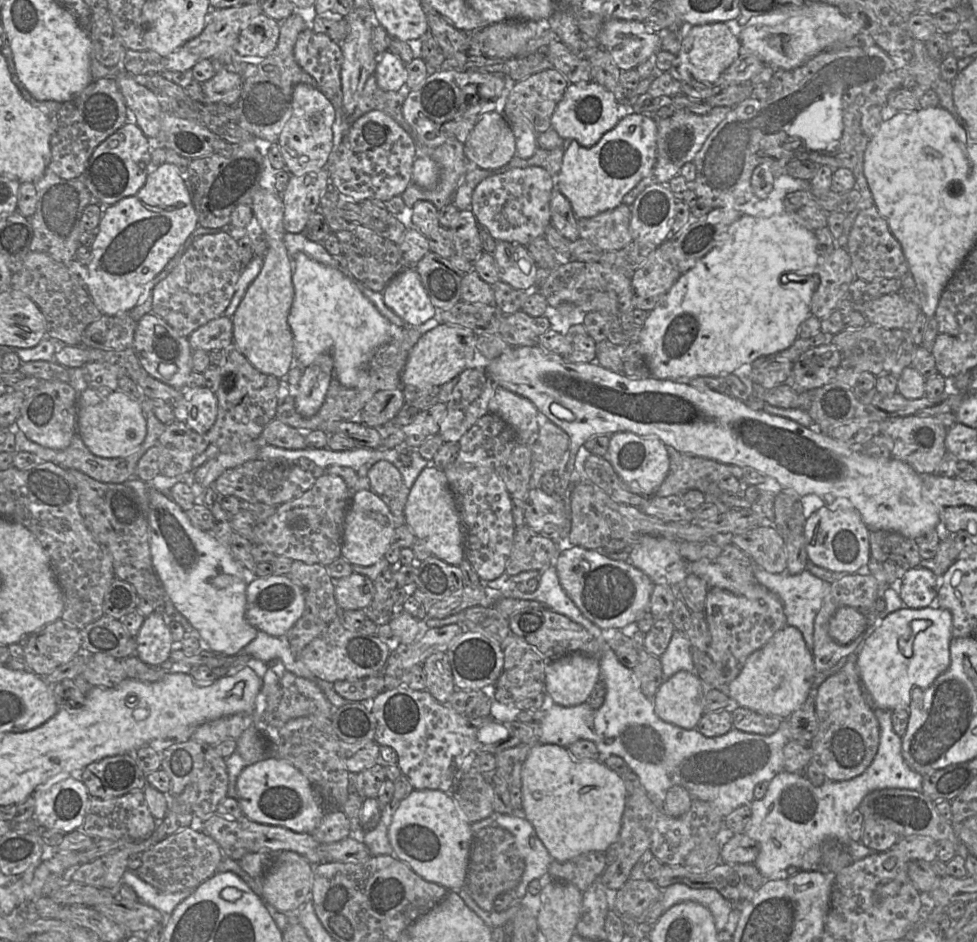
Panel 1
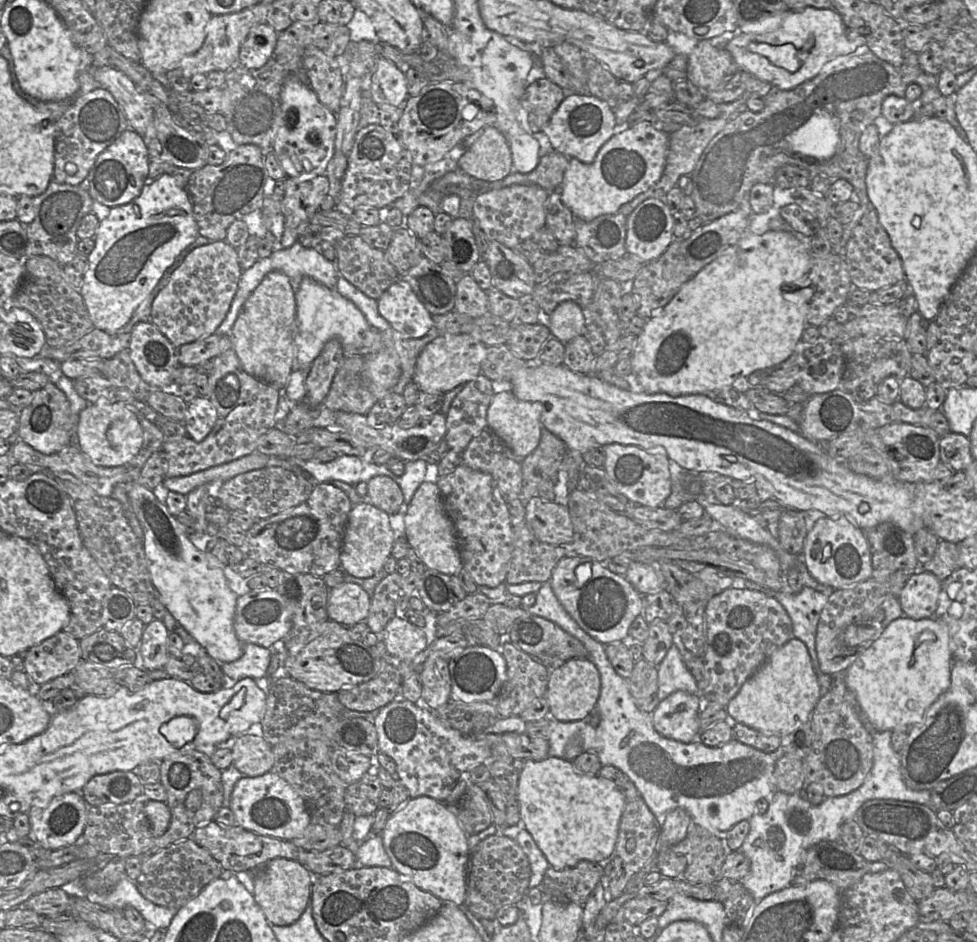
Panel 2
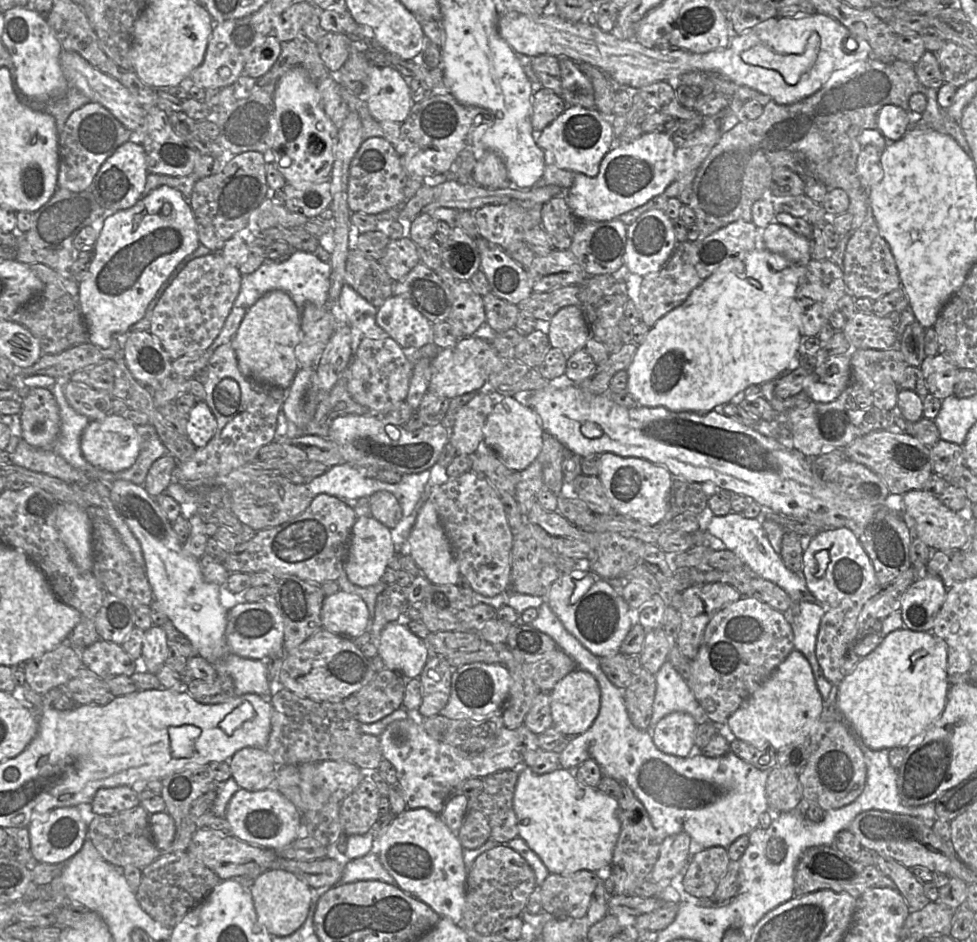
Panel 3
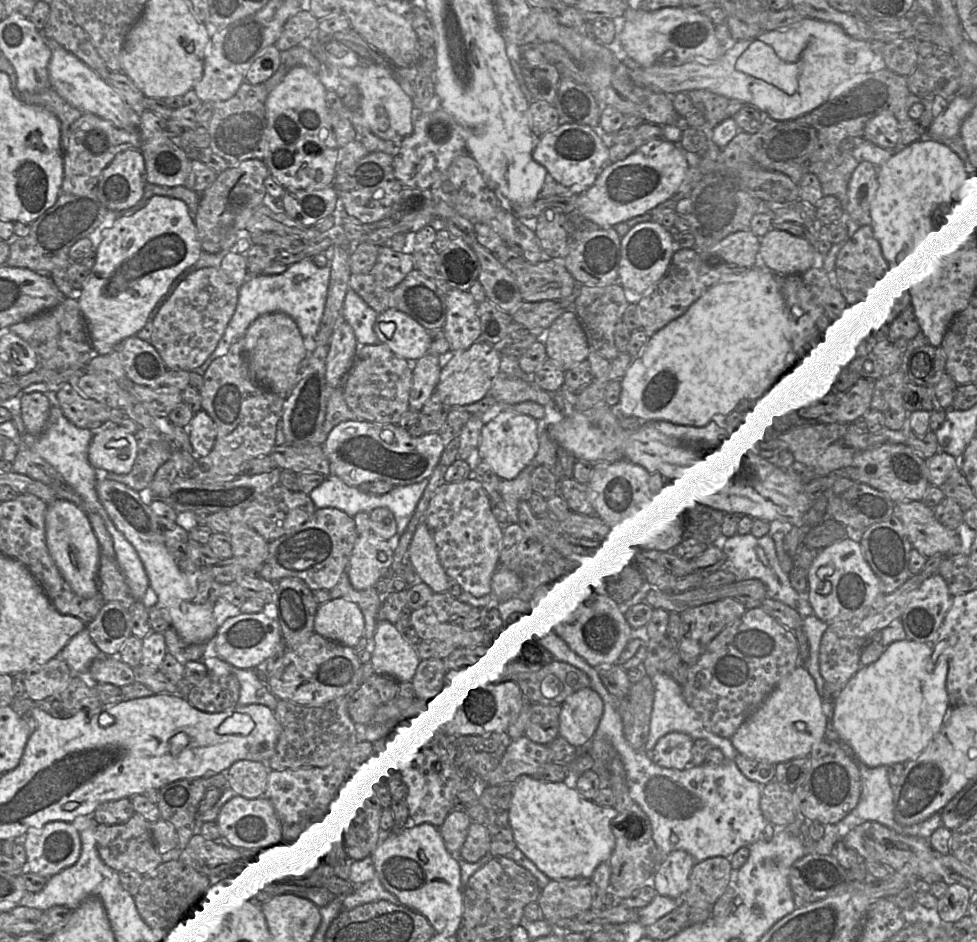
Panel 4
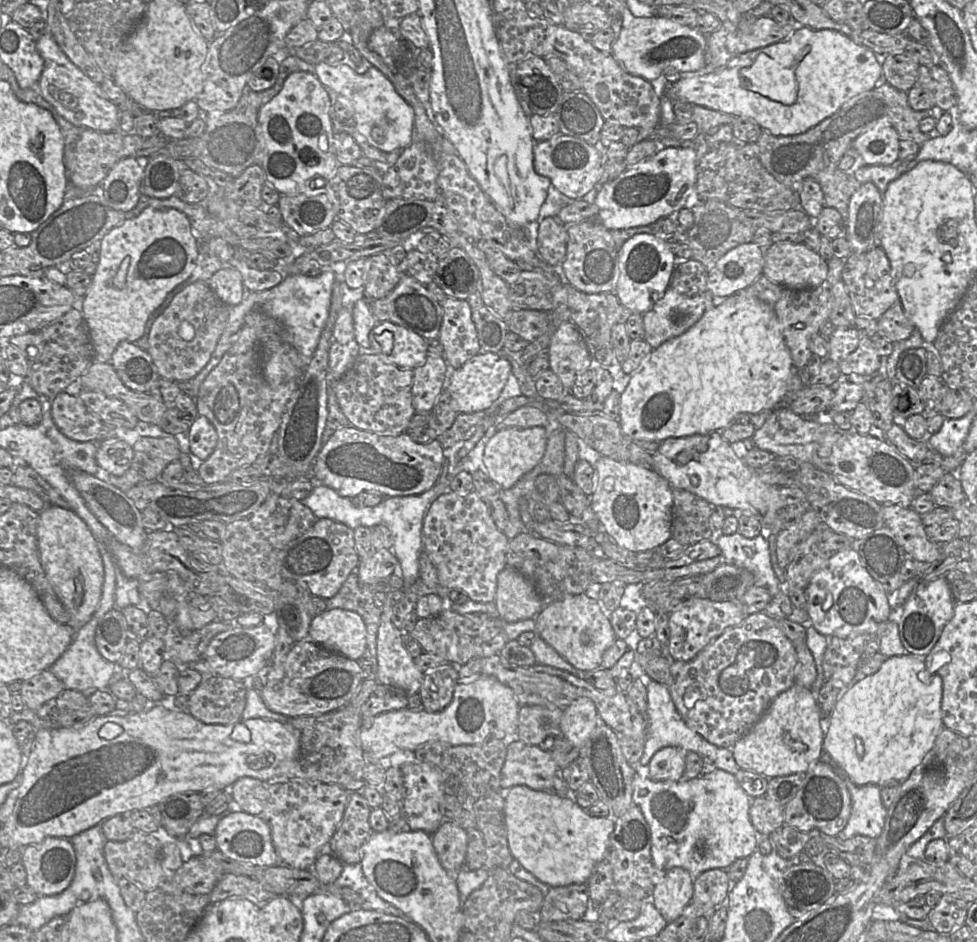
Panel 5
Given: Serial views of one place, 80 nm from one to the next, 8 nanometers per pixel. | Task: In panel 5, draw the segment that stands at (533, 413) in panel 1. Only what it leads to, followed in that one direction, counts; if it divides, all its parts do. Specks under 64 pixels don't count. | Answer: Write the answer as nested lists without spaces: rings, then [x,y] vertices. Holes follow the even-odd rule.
[[[513,427],[499,430],[485,446],[483,455],[485,471],[501,489],[509,489],[541,461],[546,450],[546,444],[547,435],[544,427]]]

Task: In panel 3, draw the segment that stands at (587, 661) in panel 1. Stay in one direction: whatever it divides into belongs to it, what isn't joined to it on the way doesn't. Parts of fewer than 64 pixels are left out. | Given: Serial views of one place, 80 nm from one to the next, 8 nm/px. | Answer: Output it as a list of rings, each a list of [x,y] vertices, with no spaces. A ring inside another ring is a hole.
[[[577,668],[561,679],[549,694],[552,723],[568,738],[585,733],[593,724],[600,708],[600,688],[589,672]]]

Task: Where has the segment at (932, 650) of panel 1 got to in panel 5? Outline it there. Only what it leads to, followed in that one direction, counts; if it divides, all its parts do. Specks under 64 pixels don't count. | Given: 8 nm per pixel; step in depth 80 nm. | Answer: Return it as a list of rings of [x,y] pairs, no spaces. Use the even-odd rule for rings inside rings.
[[[909,653],[886,658],[876,673],[865,676],[858,681],[854,681],[843,691],[837,700],[830,715],[830,719],[826,721],[823,752],[843,773],[848,781],[856,785],[875,784],[881,788],[892,782],[902,783],[916,768],[921,765],[924,758],[933,747],[938,734],[944,727],[942,721],[943,684],[940,675],[928,674],[925,667],[925,658],[926,657],[916,656]]]

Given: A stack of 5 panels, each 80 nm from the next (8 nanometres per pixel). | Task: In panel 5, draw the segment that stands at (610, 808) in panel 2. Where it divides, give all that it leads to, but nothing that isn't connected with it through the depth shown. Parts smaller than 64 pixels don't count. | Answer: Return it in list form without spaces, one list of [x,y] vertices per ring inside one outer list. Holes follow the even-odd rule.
[[[516,785],[503,791],[505,791],[504,820],[513,859],[550,887],[587,883],[595,866],[607,859],[610,835],[618,817],[613,816],[610,810],[607,817],[591,816],[572,798],[561,797],[549,791],[533,790],[525,785]]]

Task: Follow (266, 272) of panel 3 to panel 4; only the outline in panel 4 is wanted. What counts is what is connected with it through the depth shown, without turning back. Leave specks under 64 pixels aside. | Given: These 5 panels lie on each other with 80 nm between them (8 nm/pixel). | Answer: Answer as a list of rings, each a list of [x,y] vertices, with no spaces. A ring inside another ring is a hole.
[[[304,258],[291,264],[283,273],[277,275],[262,273],[249,275],[239,287],[235,310],[215,350],[196,372],[204,375],[214,359],[226,354],[232,344],[243,338],[253,321],[261,315],[273,312],[283,312],[296,322],[303,339],[306,339],[309,360],[315,349],[315,337],[319,331],[326,305],[330,274],[329,265],[318,267],[311,258]]]

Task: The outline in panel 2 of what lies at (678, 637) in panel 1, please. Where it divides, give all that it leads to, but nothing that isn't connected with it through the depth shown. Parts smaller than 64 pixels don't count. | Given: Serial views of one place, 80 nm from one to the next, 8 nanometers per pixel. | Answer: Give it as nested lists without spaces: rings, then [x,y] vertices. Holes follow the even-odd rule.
[[[676,639],[657,668],[659,702],[676,691],[700,696],[697,683],[684,664]]]

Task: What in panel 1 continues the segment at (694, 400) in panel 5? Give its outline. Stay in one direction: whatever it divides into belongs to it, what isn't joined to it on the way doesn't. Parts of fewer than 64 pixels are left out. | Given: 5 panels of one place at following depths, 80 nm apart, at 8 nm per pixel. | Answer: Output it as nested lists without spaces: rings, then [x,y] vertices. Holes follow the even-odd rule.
[[[786,212],[781,215],[774,215],[769,218],[758,218],[749,215],[741,216],[734,224],[730,226],[727,233],[724,236],[722,243],[717,246],[716,248],[712,249],[708,254],[702,257],[696,265],[691,268],[689,271],[683,273],[680,278],[676,281],[676,283],[672,286],[672,288],[668,291],[665,295],[661,303],[650,312],[645,324],[643,325],[643,329],[639,339],[639,346],[640,346],[640,353],[643,355],[645,362],[649,368],[651,376],[659,379],[659,380],[673,380],[673,381],[689,381],[697,377],[701,376],[720,376],[734,373],[736,369],[744,364],[752,364],[756,359],[762,356],[772,356],[776,355],[793,345],[793,343],[798,338],[798,331],[801,324],[809,317],[810,314],[810,306],[811,306],[811,296],[815,289],[815,277],[813,277],[815,268],[817,267],[818,260],[820,256],[817,253],[816,249],[816,236],[813,232],[809,231],[808,229],[798,225]],[[798,275],[805,275],[806,278],[802,281],[796,280]]]

